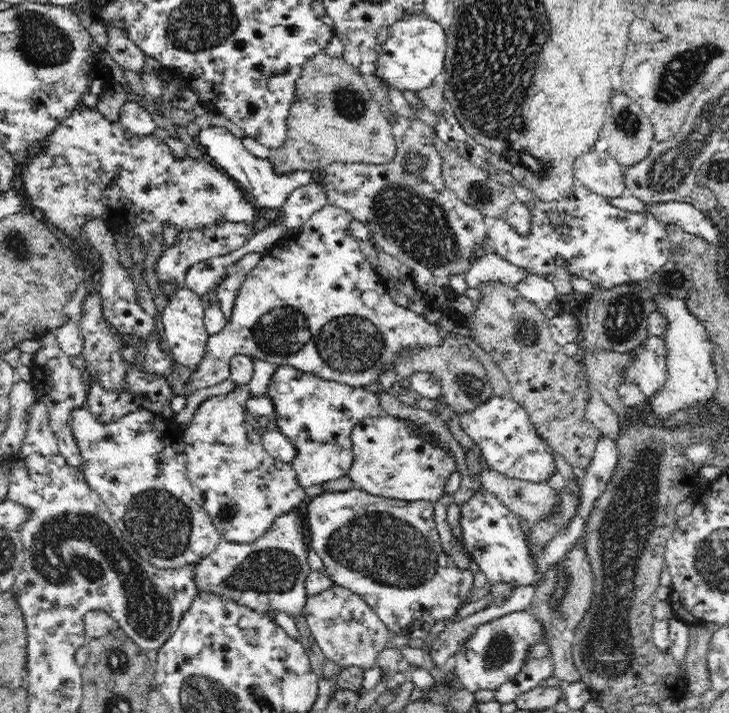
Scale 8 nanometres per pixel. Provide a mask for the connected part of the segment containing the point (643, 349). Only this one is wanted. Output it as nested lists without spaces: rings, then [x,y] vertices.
[[[648,334],[629,354],[628,362],[620,368],[619,382],[638,386],[647,398],[665,382],[666,359],[664,359],[664,354],[666,351],[664,351],[664,339]]]

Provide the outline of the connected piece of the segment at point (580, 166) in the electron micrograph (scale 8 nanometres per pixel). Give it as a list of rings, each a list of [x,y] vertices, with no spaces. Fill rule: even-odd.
[[[593,150],[580,156],[575,164],[574,177],[578,183],[606,198],[620,198],[628,194],[626,170],[607,152],[600,154]]]

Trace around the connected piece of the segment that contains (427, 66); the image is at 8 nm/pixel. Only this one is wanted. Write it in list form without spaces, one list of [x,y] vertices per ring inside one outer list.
[[[424,14],[410,15],[406,19],[399,20],[389,27],[390,38],[382,45],[383,52],[378,54],[374,75],[380,80],[382,89],[399,90],[400,92],[414,92],[416,95],[424,91],[425,88],[434,85],[438,76],[445,71],[445,60],[447,53],[447,35],[439,23],[428,20]]]

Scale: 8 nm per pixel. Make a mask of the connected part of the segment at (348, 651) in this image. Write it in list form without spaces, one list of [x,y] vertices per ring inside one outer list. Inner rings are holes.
[[[335,584],[322,594],[309,596],[304,618],[325,657],[342,667],[372,668],[376,665],[374,660],[378,652],[385,649],[387,640],[392,636],[358,595],[352,595],[352,592]]]

